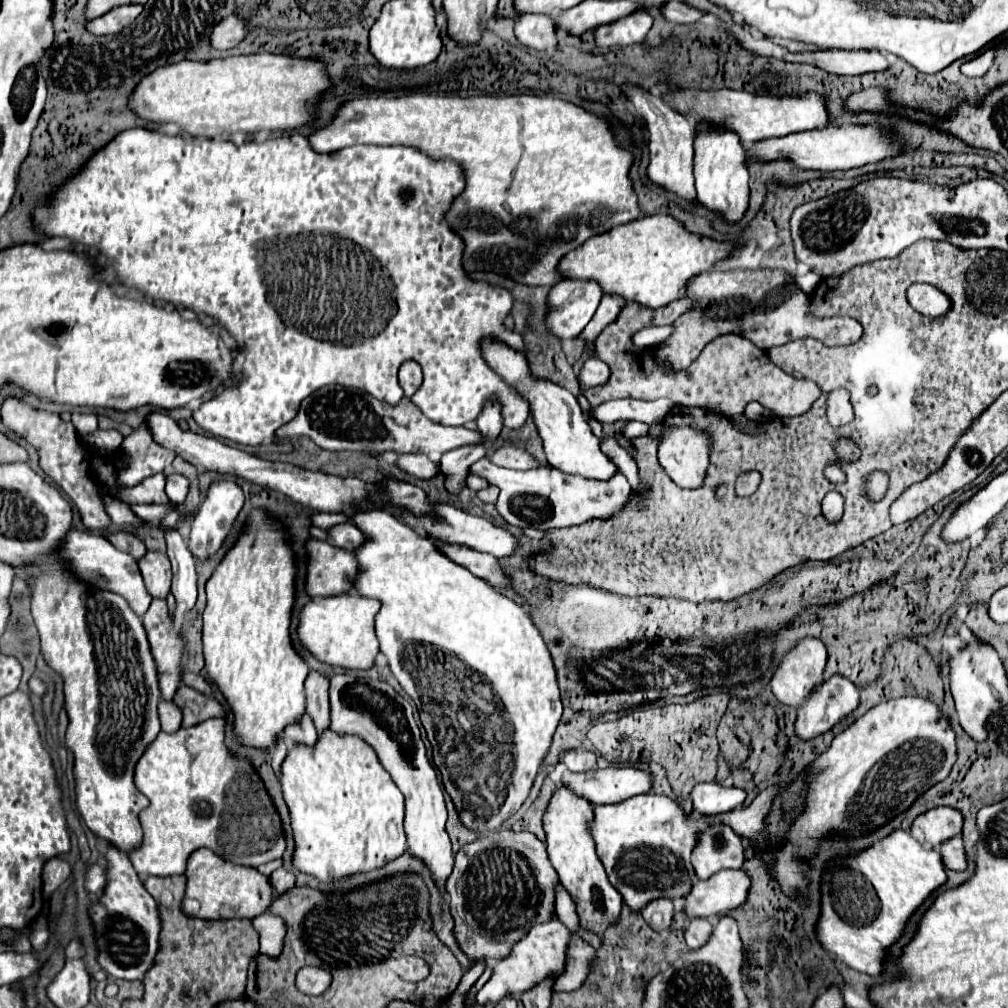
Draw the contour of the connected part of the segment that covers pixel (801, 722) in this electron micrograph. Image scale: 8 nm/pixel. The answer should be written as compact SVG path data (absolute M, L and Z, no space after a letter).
M831 677L821 683L821 689L809 697L809 705L799 709L795 735L801 741L811 741L817 735L831 731L839 721L859 707L859 691L843 677Z

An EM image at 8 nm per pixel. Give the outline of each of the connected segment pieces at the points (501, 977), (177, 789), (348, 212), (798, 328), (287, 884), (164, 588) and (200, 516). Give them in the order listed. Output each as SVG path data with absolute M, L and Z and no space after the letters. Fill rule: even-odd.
M549 919L547 923L535 925L513 949L511 955L505 957L503 961L495 963L495 973L493 977L485 983L483 989L477 993L477 1003L485 1005L488 1002L497 1002L507 994L513 994L515 997L529 989L533 989L535 985L539 985L541 981L545 981L547 977L559 977L565 971L565 961L567 961L567 947L571 943L571 931L561 923Z
M207 719L207 721L203 721L203 723L199 723L199 725L193 725L193 727L187 727L187 729L181 727L177 733L163 733L163 731L159 733L157 741L153 741L153 745L149 745L149 749L143 753L141 761L137 763L137 773L135 773L135 785L137 785L137 789L139 789L141 793L145 793L145 795L149 797L149 801L151 801L151 805L149 805L145 811L141 811L141 825L143 825L143 833L145 833L145 837L143 837L143 847L137 849L137 851L133 851L133 853L129 853L129 859L133 861L133 867L137 869L137 873L141 873L141 875L145 875L145 873L147 873L147 875L181 875L181 873L185 873L189 855L191 855L193 851L197 851L197 849L201 849L201 847L221 849L221 845L219 845L219 825L221 825L225 789L227 789L229 781L235 777L235 771L237 771L235 763L237 763L237 761L241 761L241 759L235 759L233 753L229 751L229 747L225 745L225 719Z
M129 129L117 137L117 141L111 141L105 149L101 149L95 157L89 159L89 163L53 197L53 205L49 209L41 209L37 213L37 229L41 229L49 237L69 237L77 243L83 243L85 247L95 249L99 255L103 255L105 267L113 267L117 271L117 283L135 287L147 295L147 299L159 303L159 305L183 305L191 311L207 313L215 317L235 339L239 345L245 345L245 365L243 365L243 379L235 389L227 387L223 393L215 395L211 401L203 403L195 413L195 421L211 435L231 439L245 445L259 445L263 439L271 439L275 431L289 423L301 405L305 397L309 397L313 391L321 389L323 385L335 383L345 387L357 387L365 389L369 395L377 397L379 401L385 401L389 405L397 405L403 397L403 389L397 379L397 371L401 363L405 361L417 361L423 369L423 383L413 393L413 403L431 419L441 425L463 425L467 421L473 421L481 413L481 403L485 397L497 395L503 405L503 421L505 427L521 427L529 415L529 403L523 399L523 395L507 385L483 359L481 355L481 339L493 337L501 343L505 343L511 349L517 349L525 353L523 337L515 329L505 327L505 317L511 313L513 307L513 293L499 285L489 285L483 281L471 281L463 271L463 251L465 241L451 231L445 213L453 205L453 197L459 197L459 193L465 189L465 171L461 163L455 159L431 159L423 151L415 147L377 147L377 145L355 145L345 147L335 153L315 153L309 145L309 139L297 133L291 133L287 137L269 139L265 143L253 143L245 141L241 145L235 145L233 141L225 139L183 139L165 135L153 129ZM401 189L411 189L413 197L411 201L401 201Z
M783 269L707 271L707 273L697 275L689 283L687 297L691 297L695 301L695 307L675 321L675 333L657 347L657 361L659 363L669 361L673 365L673 369L689 367L699 357L699 353L703 351L703 347L707 343L711 343L713 339L717 339L721 335L729 335L729 333L749 339L751 343L755 343L763 351L769 351L775 345L785 345L789 341L805 339L805 337L813 337L825 345L849 345L849 343L859 341L859 337L863 333L861 325L851 317L815 317L813 313L809 313L811 297L805 291L801 291L793 283L793 277Z
M277 869L269 879L273 881L273 889L277 889L277 893L285 893L295 887L295 873L287 869Z
M147 551L141 561L139 569L143 573L145 585L153 597L167 597L171 589L171 563L165 553L159 551Z
M215 479L209 489L207 489L207 497L193 521L193 527L191 527L191 539L189 539L189 551L193 553L193 557L197 561L213 555L225 541L235 517L239 515L241 507L243 507L243 489L235 483L235 481L229 481L229 479Z

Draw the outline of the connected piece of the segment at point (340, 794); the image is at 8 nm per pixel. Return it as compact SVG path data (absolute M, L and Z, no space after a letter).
M325 729L315 745L293 745L281 765L281 785L293 819L293 835L297 841L293 863L297 871L315 875L323 883L331 883L357 871L381 867L405 851L403 795L379 763L373 747L369 747L361 737L339 735Z

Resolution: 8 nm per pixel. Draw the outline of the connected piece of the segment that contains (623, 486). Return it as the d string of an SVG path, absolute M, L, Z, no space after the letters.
M490 447L485 456L469 468L469 475L485 477L491 485L501 489L495 507L509 523L515 527L541 527L541 529L563 529L573 525L583 525L591 519L611 519L615 513L627 507L631 487L623 473L609 481L583 479L581 475L561 473L553 467L541 467L531 471L511 471L497 467L490 461L494 449Z

